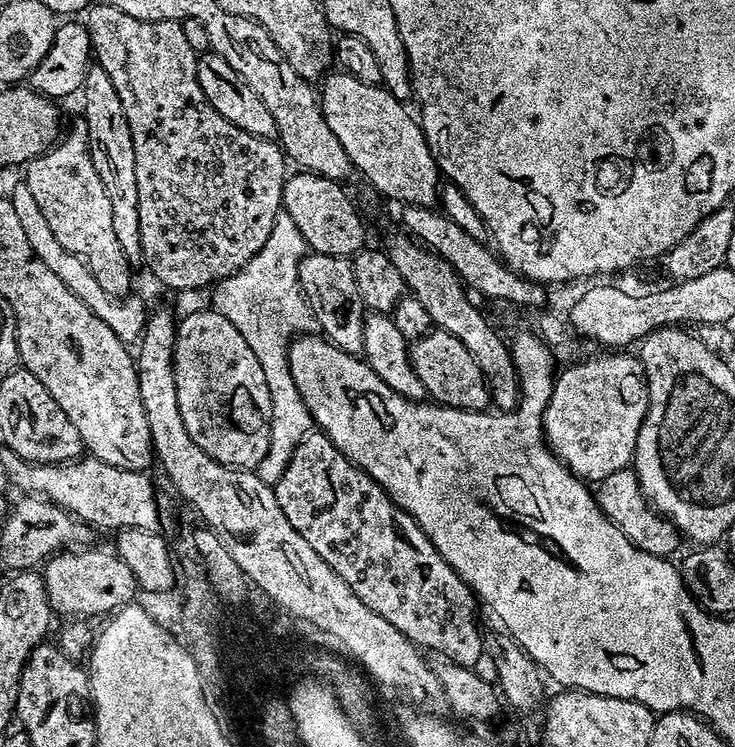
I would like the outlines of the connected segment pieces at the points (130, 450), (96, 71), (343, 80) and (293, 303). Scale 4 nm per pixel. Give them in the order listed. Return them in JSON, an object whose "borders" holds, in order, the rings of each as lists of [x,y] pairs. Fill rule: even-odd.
{"borders":[[[[90,309],[86,312],[20,312],[20,315],[16,317],[16,341],[20,350],[19,363],[22,365],[23,371],[34,374],[38,378],[38,382],[42,382],[42,386],[46,386],[50,398],[54,398],[54,402],[58,402],[58,406],[62,406],[62,410],[66,410],[66,416],[70,418],[70,422],[74,422],[74,426],[78,426],[78,434],[84,440],[84,447],[93,457],[119,468],[131,470],[148,468],[146,467],[148,459],[153,459],[154,456],[154,445],[152,425],[148,418],[148,410],[144,406],[144,394],[140,390],[138,364],[133,353],[132,356],[128,353],[129,345],[121,341],[118,334],[102,318],[96,317]]],[[[98,66],[89,67],[85,74],[82,89],[84,96],[83,127],[88,129],[88,149],[94,162],[94,170],[102,182],[102,186],[120,186],[120,180],[134,176],[134,142],[127,125],[126,114],[122,110],[122,102],[118,98],[118,90],[114,90],[114,82],[110,82],[110,74]]],[[[343,70],[337,73],[325,82],[324,96],[322,92],[319,97],[330,130],[337,135],[355,169],[364,172],[378,191],[385,192],[385,197],[401,202],[419,201],[416,199],[424,188],[436,184],[438,161],[417,117],[413,113],[411,116],[384,86],[364,84]]],[[[286,214],[281,215],[266,246],[254,254],[249,264],[235,276],[227,276],[211,289],[211,307],[238,326],[238,334],[246,338],[250,350],[254,350],[262,365],[267,365],[268,360],[276,360],[279,356],[281,359],[293,337],[303,333],[308,320],[310,322],[309,304],[300,283],[300,260],[305,255],[306,237],[300,225]]]]}

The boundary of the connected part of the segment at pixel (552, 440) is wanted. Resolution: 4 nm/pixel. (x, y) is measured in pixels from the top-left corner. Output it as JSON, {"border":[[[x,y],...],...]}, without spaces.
{"border":[[[606,352],[604,356],[586,360],[563,373],[561,371],[555,377],[551,400],[543,411],[542,432],[549,447],[585,482],[601,482],[616,472],[625,471],[636,455],[636,439],[648,413],[648,400],[643,391],[636,392],[637,367],[620,362],[623,357],[620,352]]]}

